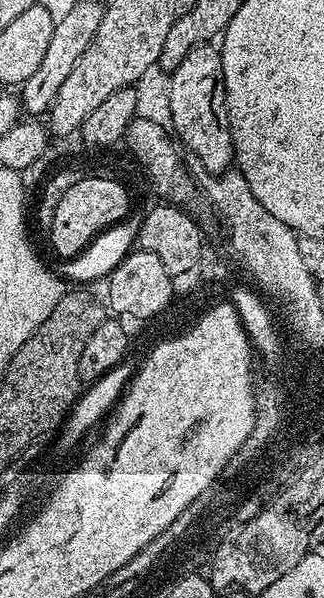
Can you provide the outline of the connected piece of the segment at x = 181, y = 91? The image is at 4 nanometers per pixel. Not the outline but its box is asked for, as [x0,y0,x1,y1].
[169,45,234,177]

